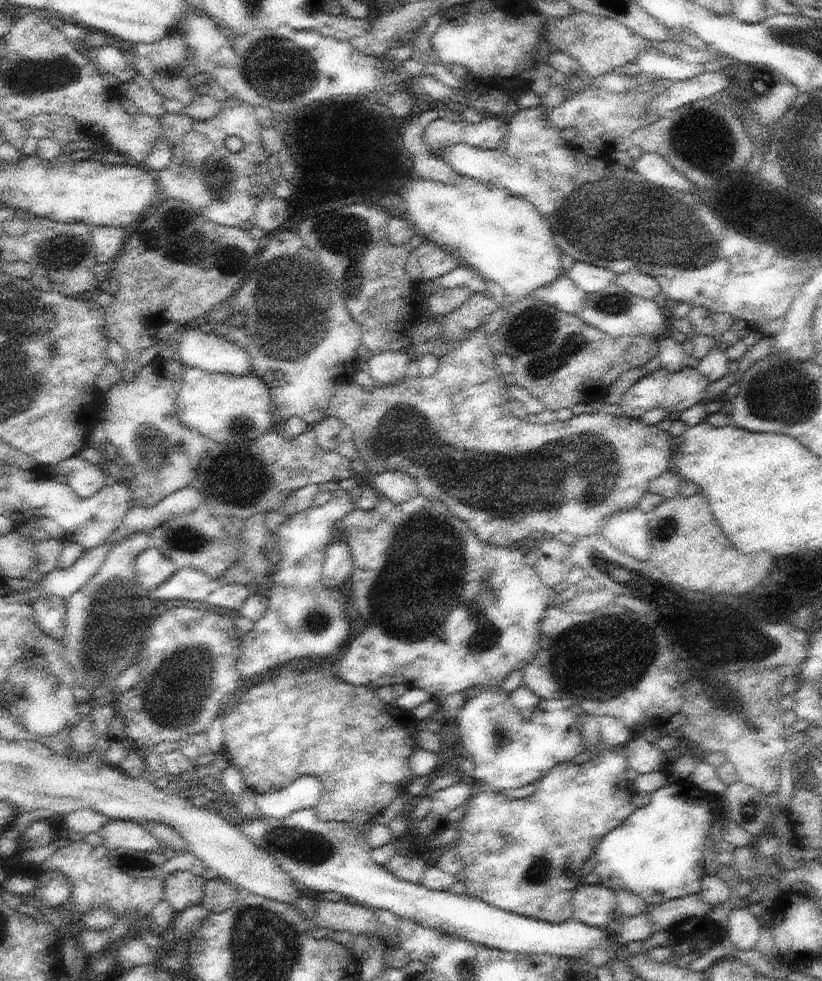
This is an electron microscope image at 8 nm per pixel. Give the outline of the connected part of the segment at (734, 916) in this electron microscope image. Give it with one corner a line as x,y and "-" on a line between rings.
738,907
729,914
729,923
726,925
726,939
735,948
740,950
754,949
762,930
761,920
748,907

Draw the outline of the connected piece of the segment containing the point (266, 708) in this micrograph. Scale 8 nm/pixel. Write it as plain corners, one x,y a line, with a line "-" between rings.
286,666
278,667
278,680
264,681
250,688
244,696
238,696
232,708
223,716
224,750
230,764
241,772
245,784
255,794
281,791
297,778
314,774
322,780
324,792
315,806
322,820
370,823
376,814
390,806
396,796
407,792
415,777
409,767
409,759
417,749
417,720
412,711
396,704
385,704
378,697
375,686
352,686
340,675
328,670
296,672

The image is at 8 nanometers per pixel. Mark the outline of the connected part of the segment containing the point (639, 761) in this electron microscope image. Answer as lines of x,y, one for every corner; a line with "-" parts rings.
643,735
633,736
625,744
624,752
629,768
639,773
662,771
667,762
667,754
652,743
648,743

